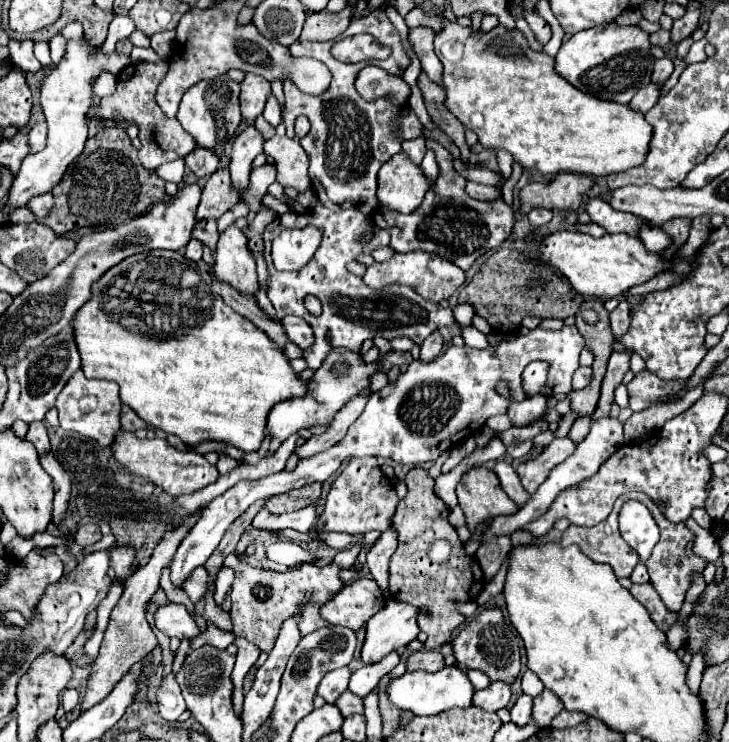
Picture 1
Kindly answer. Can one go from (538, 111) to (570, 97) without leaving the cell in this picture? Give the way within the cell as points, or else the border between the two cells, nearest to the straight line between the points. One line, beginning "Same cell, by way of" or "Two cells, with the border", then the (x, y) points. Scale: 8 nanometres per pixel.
Same cell, by way of (550, 100)

